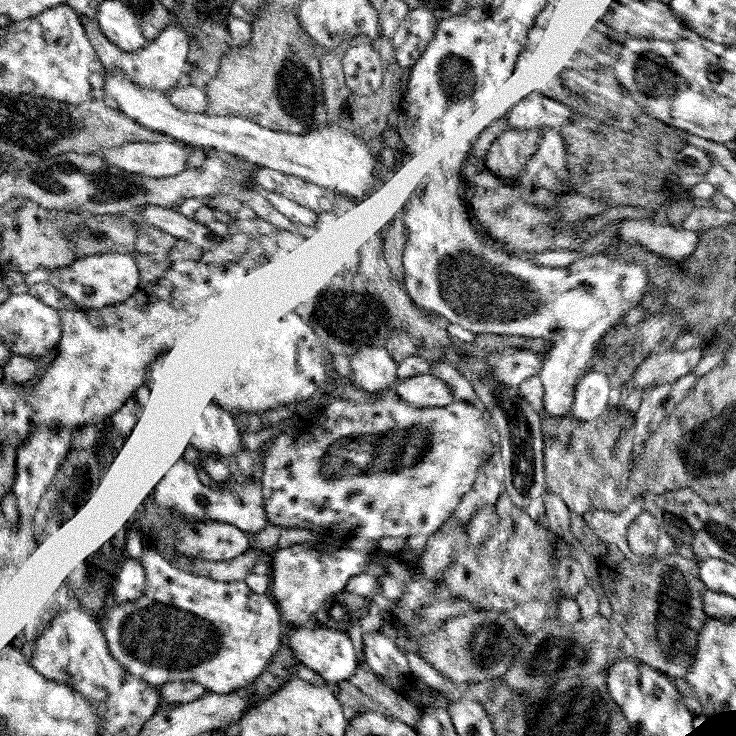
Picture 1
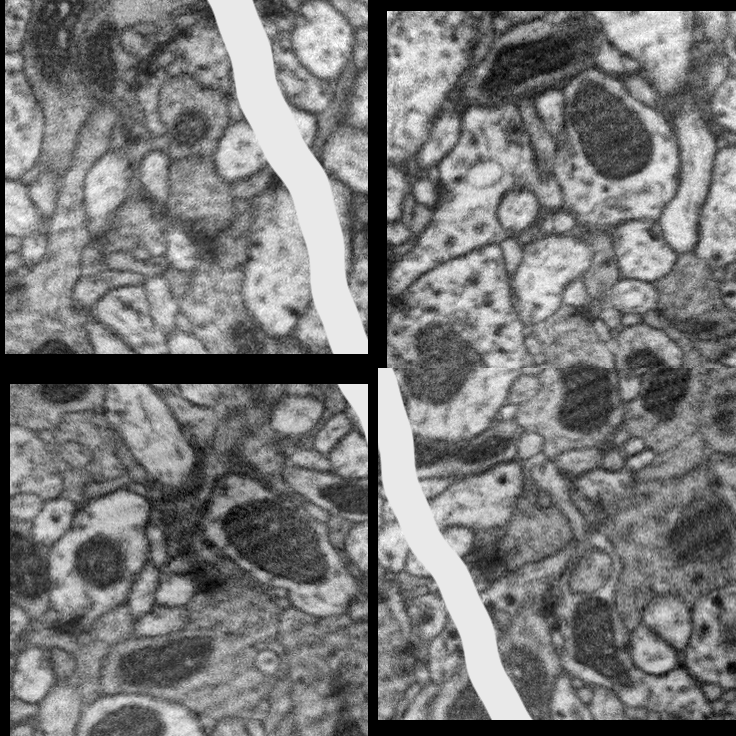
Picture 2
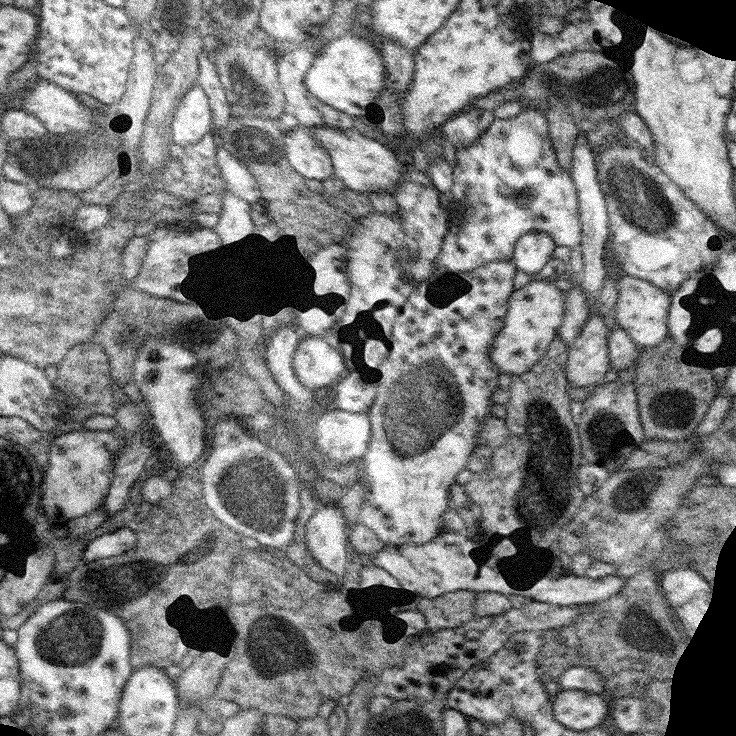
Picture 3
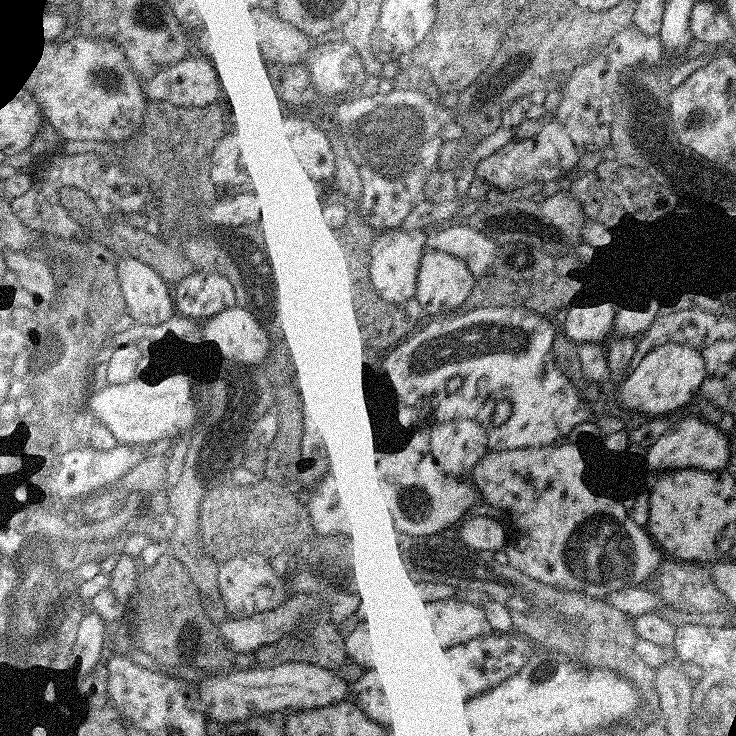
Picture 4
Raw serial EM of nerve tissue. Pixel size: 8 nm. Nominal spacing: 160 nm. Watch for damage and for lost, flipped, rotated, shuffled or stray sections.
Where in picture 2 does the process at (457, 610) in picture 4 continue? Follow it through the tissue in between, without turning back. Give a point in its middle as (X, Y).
(643, 257)

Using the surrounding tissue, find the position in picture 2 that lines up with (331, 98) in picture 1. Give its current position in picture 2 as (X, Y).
(85, 421)

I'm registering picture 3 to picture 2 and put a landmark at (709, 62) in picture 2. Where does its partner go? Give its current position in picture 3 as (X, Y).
(733, 142)

